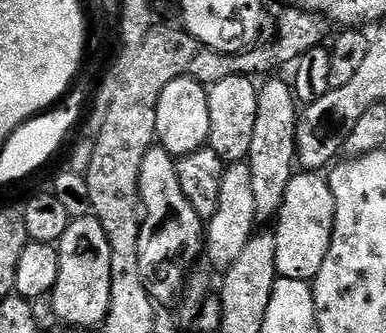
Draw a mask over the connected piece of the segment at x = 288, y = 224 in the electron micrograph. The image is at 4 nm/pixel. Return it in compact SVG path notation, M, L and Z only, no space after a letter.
M299 171L285 189L285 199L279 208L279 216L273 225L277 243L277 271L285 279L301 279L314 282L321 263L331 246L335 200L330 180L315 171Z

